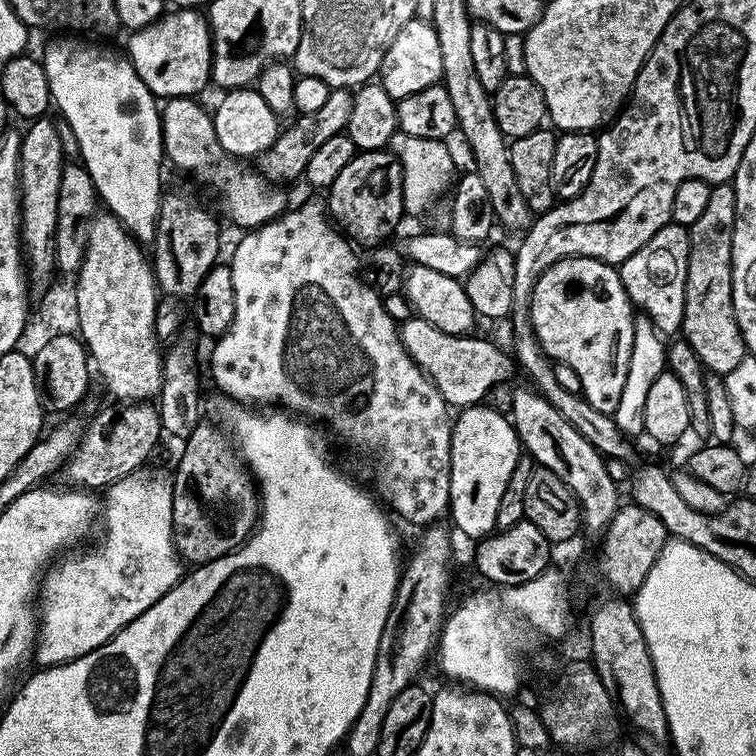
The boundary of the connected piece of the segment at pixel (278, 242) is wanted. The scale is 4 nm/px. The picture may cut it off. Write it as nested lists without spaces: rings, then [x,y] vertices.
[[[304,204],[301,208],[289,207],[287,211],[281,213],[280,216],[274,217],[272,221],[266,222],[264,225],[245,231],[244,236],[236,244],[236,249],[232,252],[232,260],[230,259],[230,267],[232,269],[232,277],[234,278],[234,320],[229,328],[221,334],[215,341],[216,344],[212,348],[212,380],[218,387],[224,391],[225,397],[231,398],[237,402],[247,402],[252,406],[276,406],[279,405],[281,409],[287,410],[292,414],[299,414],[301,417],[307,418],[312,422],[319,422],[321,425],[329,424],[330,427],[336,431],[336,436],[340,440],[345,440],[352,448],[357,448],[360,452],[365,452],[368,456],[373,456],[376,461],[372,464],[372,476],[376,479],[375,491],[378,493],[379,499],[383,501],[389,509],[393,508],[398,515],[404,520],[409,520],[412,524],[420,524],[419,526],[431,526],[441,519],[440,515],[449,511],[448,499],[450,498],[450,450],[452,449],[452,426],[453,421],[448,420],[448,412],[450,413],[450,406],[442,398],[442,394],[438,390],[438,386],[434,386],[434,382],[423,372],[412,359],[408,357],[408,352],[404,348],[403,342],[400,340],[400,329],[397,321],[393,320],[392,315],[384,308],[384,300],[379,291],[371,283],[363,284],[362,281],[356,277],[356,260],[358,264],[358,252],[351,248],[349,237],[330,219],[325,205],[320,204]]]

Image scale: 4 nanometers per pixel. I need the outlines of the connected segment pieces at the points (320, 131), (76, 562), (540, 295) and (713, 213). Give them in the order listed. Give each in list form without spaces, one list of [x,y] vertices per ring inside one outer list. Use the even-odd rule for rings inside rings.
[[[333,88],[330,98],[326,98],[319,110],[314,114],[305,116],[297,115],[292,125],[285,127],[280,135],[276,137],[268,149],[258,158],[258,172],[273,185],[287,185],[287,180],[296,180],[304,176],[307,163],[313,157],[314,152],[320,146],[325,145],[330,138],[343,133],[348,127],[350,118],[350,106],[352,105],[352,92],[347,88]]]
[[[147,470],[135,471],[123,477],[121,480],[114,481],[114,483],[109,485],[103,493],[103,495],[105,494],[104,500],[102,496],[104,545],[102,545],[97,552],[84,552],[81,556],[72,556],[76,554],[65,555],[59,563],[49,567],[48,571],[44,573],[38,593],[38,635],[36,637],[36,647],[34,649],[34,660],[36,656],[37,665],[51,666],[54,664],[65,664],[66,662],[77,660],[86,654],[90,654],[95,648],[102,646],[112,636],[117,636],[131,620],[138,618],[146,610],[150,610],[150,606],[154,606],[159,602],[159,600],[181,580],[182,571],[180,572],[180,567],[182,567],[182,561],[178,553],[176,553],[174,538],[172,537],[172,482],[167,475],[164,477],[160,472],[146,471]]]
[[[568,256],[554,262],[537,280],[533,290],[532,329],[540,348],[548,359],[565,364],[578,374],[580,392],[594,410],[605,414],[615,413],[618,398],[622,398],[622,385],[626,382],[626,370],[630,366],[630,346],[634,342],[635,319],[628,320],[630,301],[619,275],[608,276],[610,266],[589,256]]]
[[[731,183],[715,185],[710,194],[710,203],[700,217],[688,228],[690,242],[690,258],[686,270],[686,306],[684,307],[683,339],[694,346],[694,354],[703,362],[705,369],[726,377],[730,370],[738,366],[746,358],[744,335],[736,321],[734,310],[734,290],[732,289],[732,243],[734,242],[734,226],[736,225],[736,189]]]

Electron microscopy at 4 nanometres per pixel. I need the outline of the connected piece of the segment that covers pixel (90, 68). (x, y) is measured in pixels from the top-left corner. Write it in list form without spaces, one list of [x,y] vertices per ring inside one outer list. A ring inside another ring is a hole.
[[[64,34],[59,38],[52,38],[48,44],[48,49],[42,55],[42,63],[46,70],[46,78],[50,82],[50,94],[55,111],[60,111],[59,115],[66,122],[70,122],[70,130],[74,130],[74,138],[78,138],[79,159],[84,165],[84,169],[90,174],[90,178],[94,178],[94,186],[96,187],[96,195],[102,201],[109,213],[118,218],[118,222],[122,222],[125,230],[141,245],[151,245],[153,238],[156,237],[156,220],[158,219],[158,210],[160,209],[160,197],[162,195],[162,187],[160,188],[160,160],[165,159],[163,134],[161,132],[161,109],[158,107],[157,97],[153,96],[150,89],[147,88],[142,78],[135,72],[129,57],[123,51],[115,52],[112,48],[107,48],[107,43],[93,42],[88,38],[81,38],[76,34]]]

